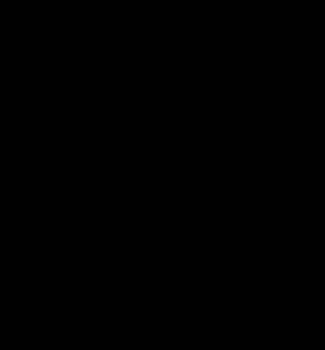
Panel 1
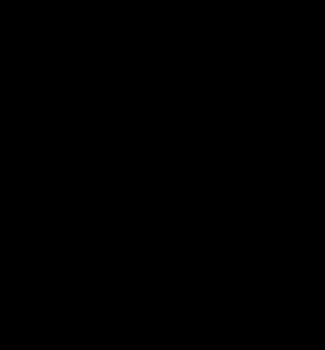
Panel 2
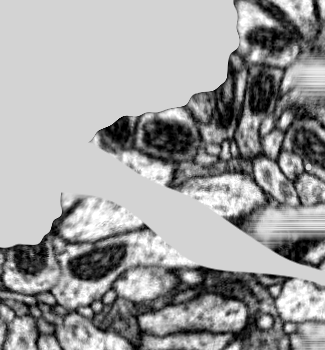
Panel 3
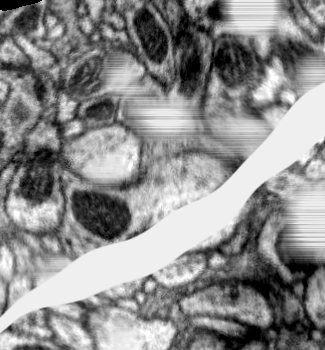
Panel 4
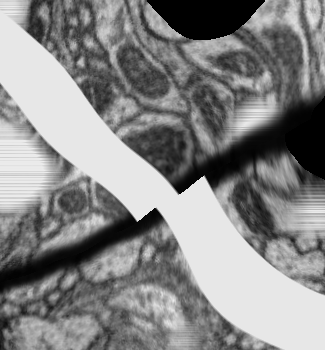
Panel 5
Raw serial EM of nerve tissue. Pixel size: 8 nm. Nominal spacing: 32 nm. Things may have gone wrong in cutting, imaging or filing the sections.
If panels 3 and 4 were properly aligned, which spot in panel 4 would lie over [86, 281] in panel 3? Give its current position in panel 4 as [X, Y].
[94, 232]

